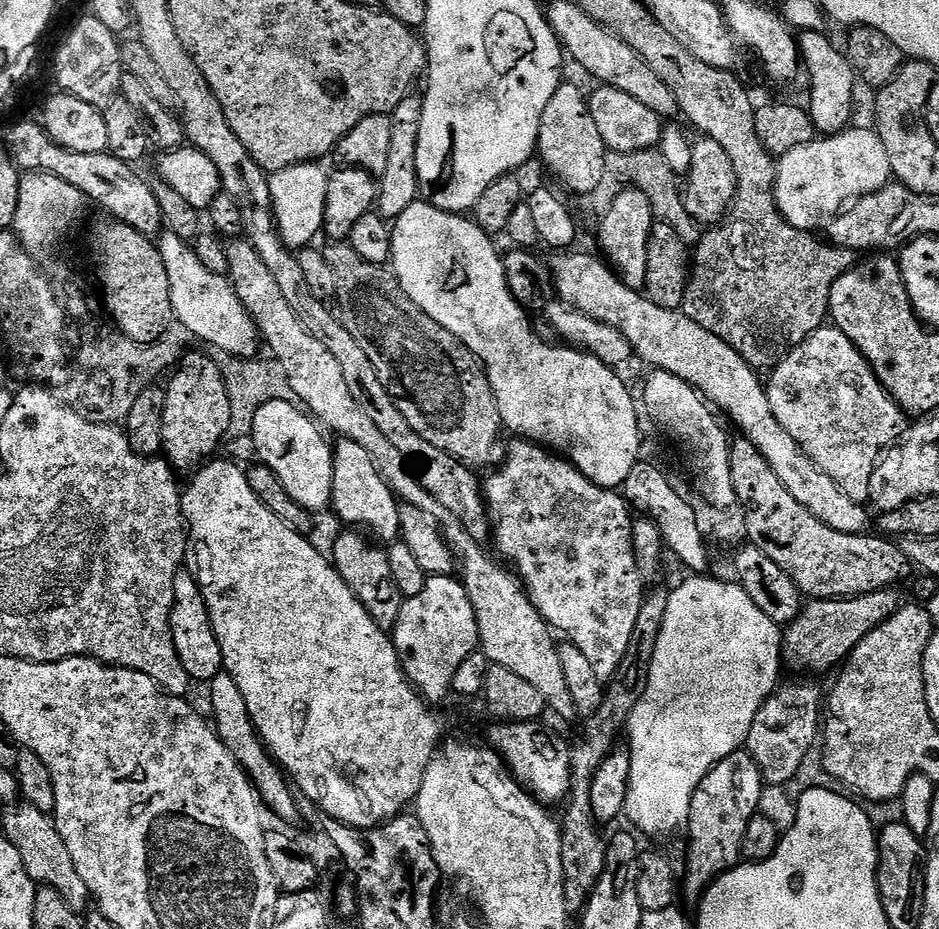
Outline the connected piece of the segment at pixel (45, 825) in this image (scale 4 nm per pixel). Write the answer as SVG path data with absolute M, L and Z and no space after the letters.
M27 802L17 803L9 807L4 816L4 828L2 835L22 854L22 866L26 874L37 886L53 888L66 898L66 902L72 908L83 909L84 903L89 903L88 887L86 882L74 870L74 858L70 858L70 850L66 850L66 842L62 842L62 834L58 834L56 821L49 813L42 810L34 810Z

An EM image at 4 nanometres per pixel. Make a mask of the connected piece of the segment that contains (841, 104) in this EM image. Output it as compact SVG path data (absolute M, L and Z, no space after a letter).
M808 30L801 31L797 37L801 63L813 83L812 94L815 100L808 105L808 113L812 124L824 136L835 135L851 123L854 82L858 78L847 55L841 49L839 51L828 37L827 33Z

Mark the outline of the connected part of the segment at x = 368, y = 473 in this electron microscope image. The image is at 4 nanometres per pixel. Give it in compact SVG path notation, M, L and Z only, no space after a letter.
M340 438L334 444L332 465L334 466L334 482L332 483L331 511L336 511L348 523L345 525L359 526L369 533L377 532L381 536L379 537L381 541L395 541L401 535L397 509L398 497L380 475L370 454L366 454L366 450L362 450L362 446L358 446L354 441Z

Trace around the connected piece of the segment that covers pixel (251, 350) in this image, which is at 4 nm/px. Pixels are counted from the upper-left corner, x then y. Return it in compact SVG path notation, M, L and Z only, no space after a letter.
M169 230L159 237L158 247L169 279L170 302L173 304L175 320L191 330L201 345L218 346L240 357L255 357L256 351L262 348L260 332L246 306L242 306L228 277L206 270L195 247L185 237Z

